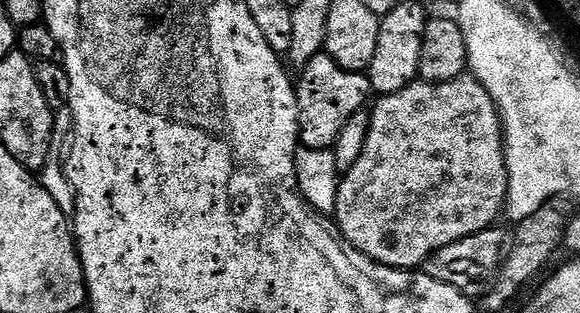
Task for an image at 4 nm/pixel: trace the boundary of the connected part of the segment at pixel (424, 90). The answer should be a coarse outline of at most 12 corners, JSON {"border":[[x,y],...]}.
{"border":[[470,74],[374,104],[333,219],[415,270],[504,211],[503,117]]}

